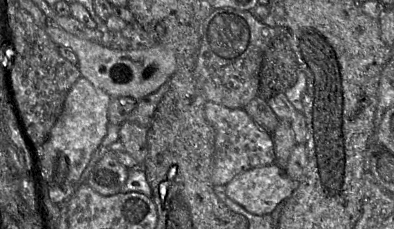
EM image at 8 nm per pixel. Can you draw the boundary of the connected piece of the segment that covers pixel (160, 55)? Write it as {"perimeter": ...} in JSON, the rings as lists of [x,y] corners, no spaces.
{"perimeter":[[[48,20],[46,32],[58,46],[71,49],[78,58],[77,67],[82,77],[105,91],[110,97],[128,96],[140,100],[167,83],[177,68],[175,52],[166,45],[137,50],[114,50],[100,43],[81,39]]]}

